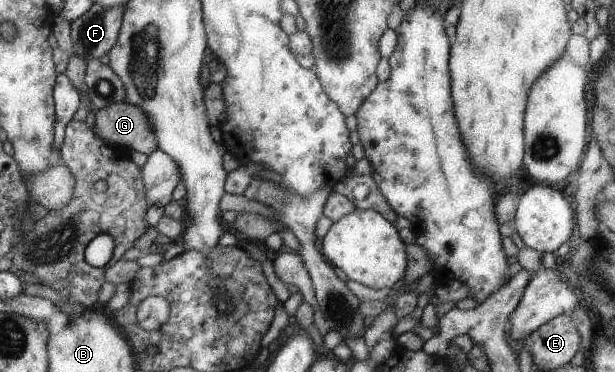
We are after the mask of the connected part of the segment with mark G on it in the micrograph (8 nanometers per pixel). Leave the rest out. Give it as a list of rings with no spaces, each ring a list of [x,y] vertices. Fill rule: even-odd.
[[[112,103],[94,111],[96,123],[93,131],[104,141],[110,141],[123,150],[138,151],[150,155],[158,148],[150,119],[142,107],[130,103]]]

